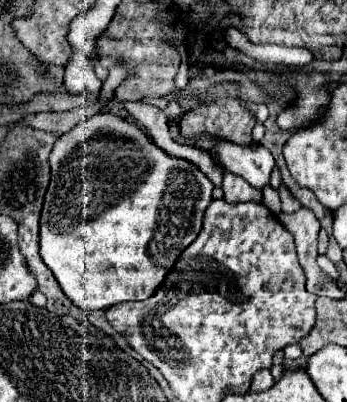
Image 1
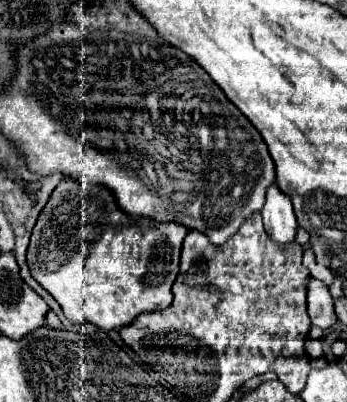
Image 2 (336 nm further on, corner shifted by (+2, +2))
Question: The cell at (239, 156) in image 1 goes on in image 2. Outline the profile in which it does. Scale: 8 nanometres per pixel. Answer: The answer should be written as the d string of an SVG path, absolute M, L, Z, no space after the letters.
M273 184L271 190L267 190L267 202L263 206L263 224L265 232L271 240L275 240L279 246L287 246L295 240L297 234L297 220L293 214L293 206L287 194L279 192L277 184Z

